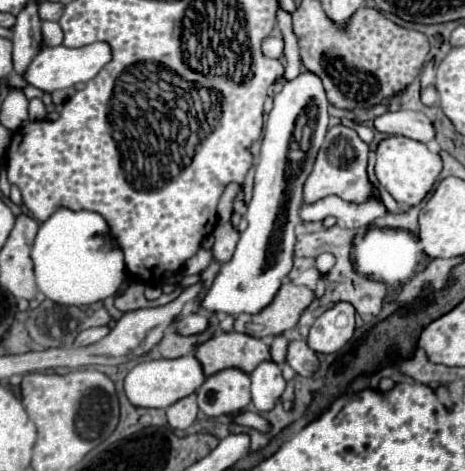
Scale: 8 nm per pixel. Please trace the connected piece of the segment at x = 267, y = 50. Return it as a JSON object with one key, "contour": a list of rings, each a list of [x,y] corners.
{"contour":[[[273,37],[273,41],[267,39],[263,43],[263,53],[267,57],[281,57],[283,55],[283,39],[279,39],[279,37]]]}

